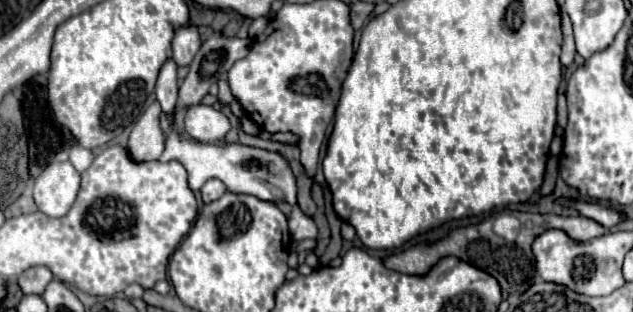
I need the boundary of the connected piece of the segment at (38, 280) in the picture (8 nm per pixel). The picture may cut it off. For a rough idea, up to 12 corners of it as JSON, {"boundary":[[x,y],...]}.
{"boundary":[[43,265],[21,273],[23,293],[41,295],[53,273]]}

